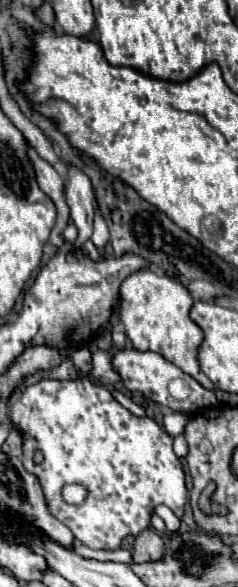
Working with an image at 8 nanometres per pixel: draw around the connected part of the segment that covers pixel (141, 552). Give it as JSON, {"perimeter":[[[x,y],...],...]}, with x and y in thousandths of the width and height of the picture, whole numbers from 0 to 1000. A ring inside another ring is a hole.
{"perimeter":[[[630,898],[613,905],[597,905],[571,922],[563,922],[563,939],[555,939],[555,952],[563,959],[605,959],[605,956],[647,956],[647,952],[681,952],[681,932],[697,932],[689,918]]]}

